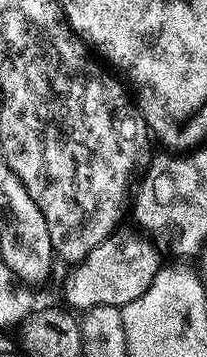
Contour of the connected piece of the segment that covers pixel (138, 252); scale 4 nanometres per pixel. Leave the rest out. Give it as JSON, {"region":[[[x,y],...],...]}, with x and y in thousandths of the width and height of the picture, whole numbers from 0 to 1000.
{"region":[[[560,641],[551,655],[488,672],[488,683],[469,683],[469,695],[449,695],[449,706],[430,706],[430,717],[411,717],[309,784],[304,824],[324,832],[329,860],[367,857],[343,863],[382,874],[454,857],[589,863],[662,840],[662,829],[681,829],[681,818],[739,796],[739,773],[758,773],[778,742],[763,695],[720,669],[594,641]]]}

